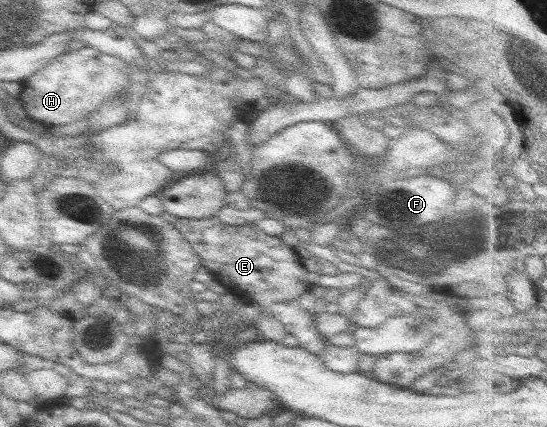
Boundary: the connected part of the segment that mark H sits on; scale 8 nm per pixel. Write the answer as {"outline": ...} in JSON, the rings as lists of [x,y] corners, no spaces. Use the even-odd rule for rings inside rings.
{"outline":[[[85,46],[80,51],[56,57],[47,67],[30,76],[22,83],[18,99],[36,123],[42,123],[47,128],[68,125],[88,117],[106,99],[120,93],[120,89],[128,89],[128,71],[128,65],[118,57],[110,57],[98,49]]]}

